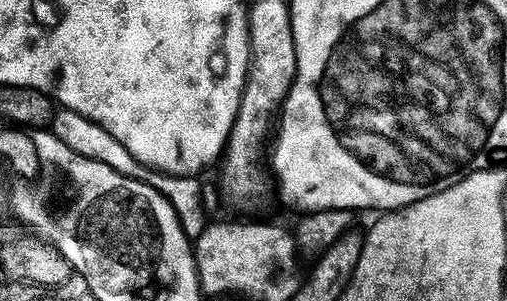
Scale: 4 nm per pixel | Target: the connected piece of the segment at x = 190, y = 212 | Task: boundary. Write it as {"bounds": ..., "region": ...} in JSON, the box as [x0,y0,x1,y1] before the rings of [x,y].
{"bounds":[51,108,207,239],"region":[[[58,108],[54,112],[51,131],[63,143],[67,143],[67,147],[71,147],[71,151],[75,151],[79,155],[87,155],[87,159],[107,163],[107,167],[111,167],[131,179],[147,183],[155,191],[159,191],[159,195],[166,197],[173,210],[177,212],[177,218],[186,237],[195,239],[205,230],[207,212],[201,201],[202,182],[196,176],[171,177],[168,173],[158,173],[156,169],[151,169],[137,161],[131,155],[131,151],[127,151],[127,147],[123,147],[123,143],[119,143],[119,139],[111,139],[111,135],[107,135],[107,131],[103,131],[103,127],[99,127],[91,119],[87,119],[70,109]]]}

